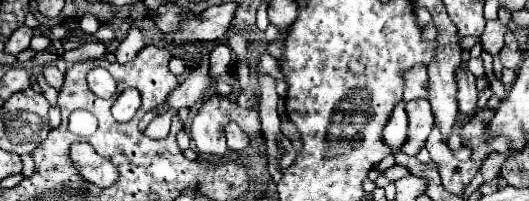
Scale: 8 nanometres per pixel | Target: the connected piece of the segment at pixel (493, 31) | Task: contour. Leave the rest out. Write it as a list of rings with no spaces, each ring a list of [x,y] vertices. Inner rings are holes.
[[[488,21],[486,23],[486,29],[480,37],[484,49],[490,53],[490,55],[496,55],[502,47],[504,47],[504,35],[508,33],[508,27],[500,21]]]

